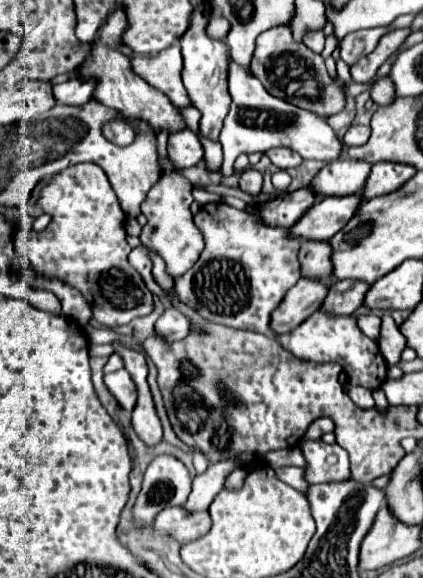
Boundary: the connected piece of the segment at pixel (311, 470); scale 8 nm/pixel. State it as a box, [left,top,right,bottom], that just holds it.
[301,439,351,483]

